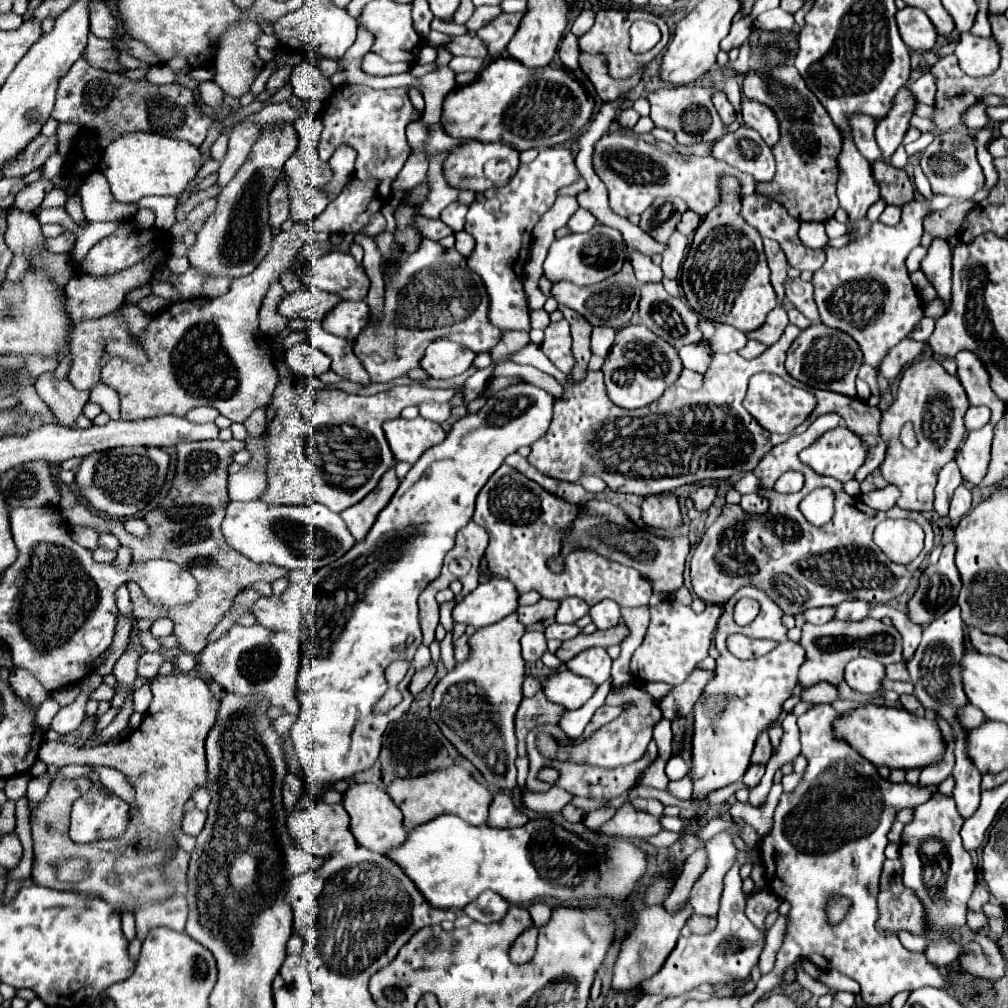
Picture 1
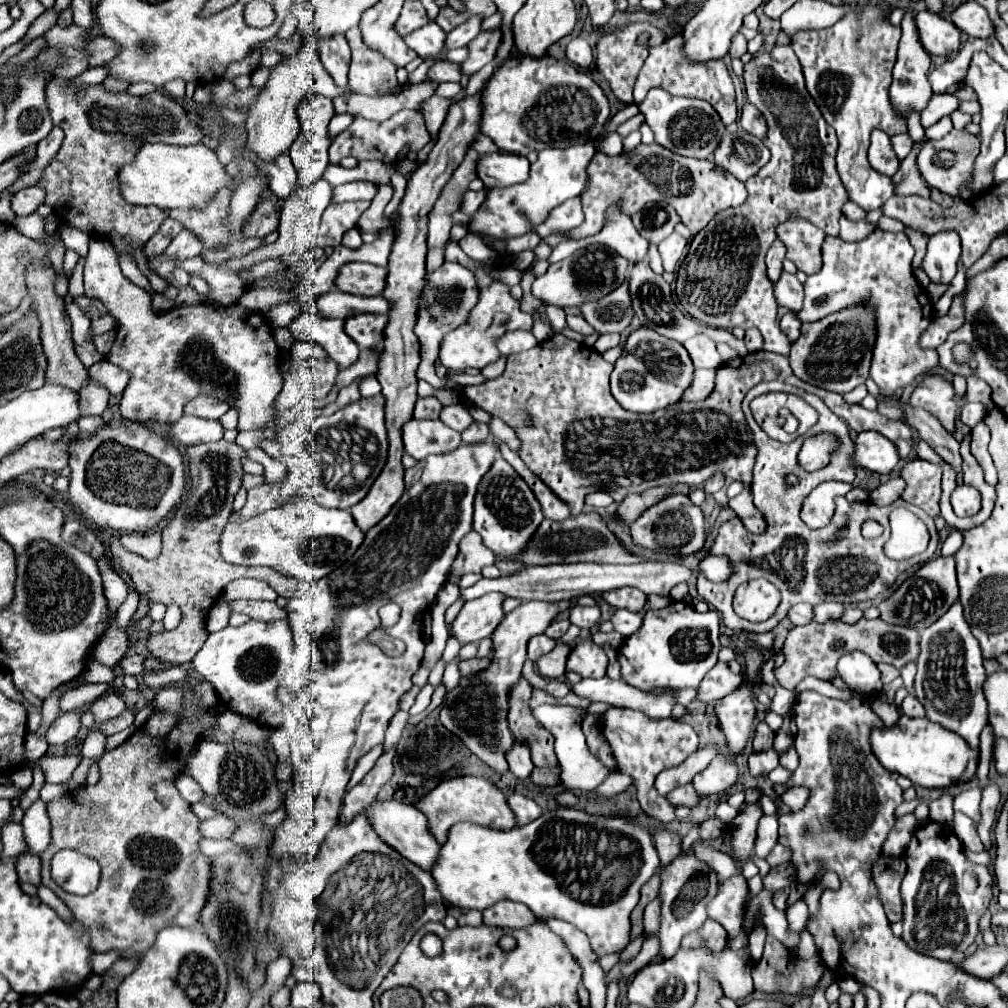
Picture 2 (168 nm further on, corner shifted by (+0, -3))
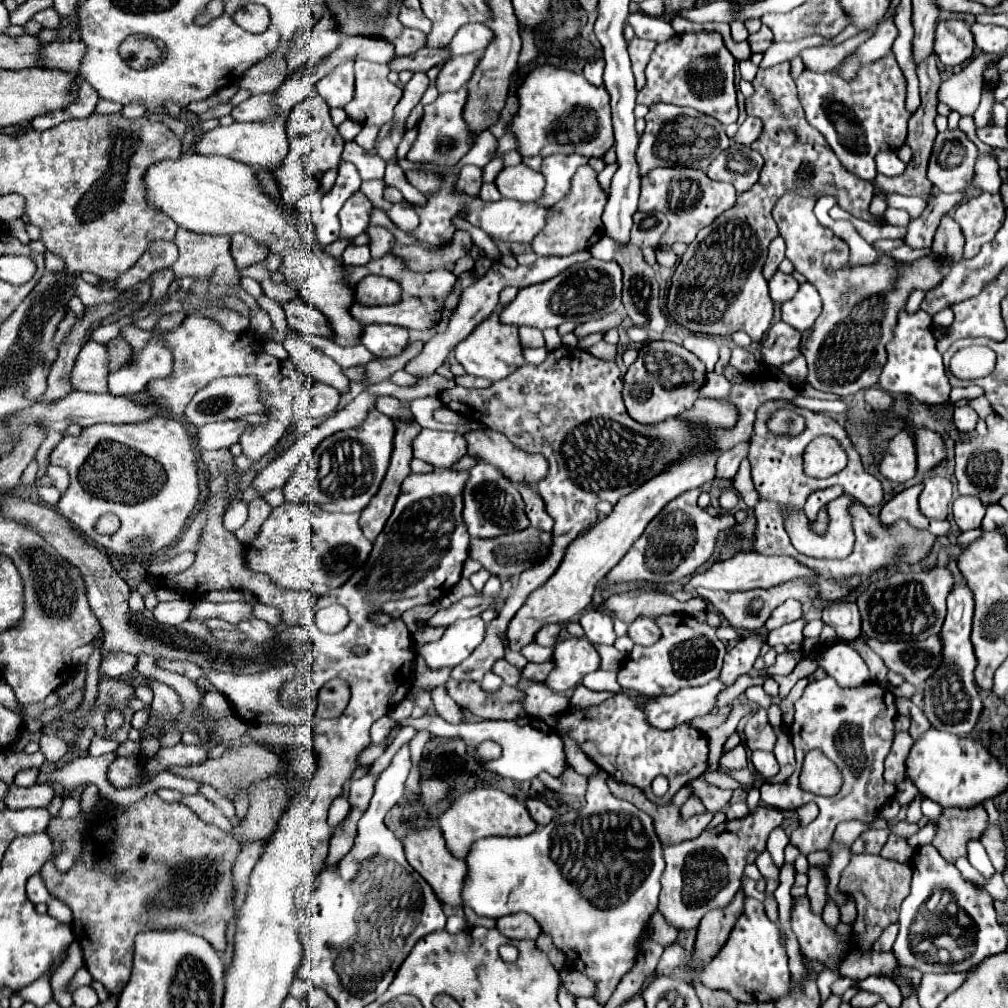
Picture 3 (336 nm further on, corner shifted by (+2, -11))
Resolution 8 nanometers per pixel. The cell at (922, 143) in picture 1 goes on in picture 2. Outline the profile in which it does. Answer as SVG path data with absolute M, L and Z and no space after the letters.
M949 116L943 117L936 124L925 130L926 140L939 140L953 129Z

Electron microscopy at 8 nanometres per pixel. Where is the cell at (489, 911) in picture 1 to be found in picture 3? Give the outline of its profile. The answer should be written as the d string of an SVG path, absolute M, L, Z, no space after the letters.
M524 912L518 914L506 914L502 918L496 920L496 928L500 930L502 936L510 938L510 940L522 940L522 938L532 938L536 940L538 934L542 932L538 922Z

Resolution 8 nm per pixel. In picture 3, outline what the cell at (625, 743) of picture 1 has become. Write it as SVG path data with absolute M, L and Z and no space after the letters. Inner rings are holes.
M620 694L610 696L596 708L588 710L572 710L560 714L558 730L570 730L570 734L580 742L584 754L606 770L614 780L638 786L648 800L654 804L670 804L674 794L690 782L690 778L698 778L708 766L708 742L706 736L688 724L676 726L672 730L656 730L644 722L642 710L636 704ZM656 776L666 776L670 782L668 794L656 798L650 790L650 784Z

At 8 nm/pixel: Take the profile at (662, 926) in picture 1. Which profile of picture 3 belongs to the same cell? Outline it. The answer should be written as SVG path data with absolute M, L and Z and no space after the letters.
M758 804L754 816L742 820L726 820L720 826L702 832L698 838L678 846L664 848L666 870L662 874L662 890L658 898L658 912L676 930L690 930L700 924L700 918L716 908L728 906L740 888L740 878L746 864L766 848L768 834L780 826L782 812Z

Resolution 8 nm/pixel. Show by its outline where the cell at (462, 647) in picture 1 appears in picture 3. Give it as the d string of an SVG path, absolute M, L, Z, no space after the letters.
M454 680L446 682L446 692L454 698L462 708L470 710L478 718L496 720L496 718L520 718L526 714L522 702L524 692L520 688L500 686L500 690L488 692L478 682Z

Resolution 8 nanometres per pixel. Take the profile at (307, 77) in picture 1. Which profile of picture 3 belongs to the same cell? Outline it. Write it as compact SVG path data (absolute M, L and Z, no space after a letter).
M318 94L306 98L304 102L300 102L298 106L292 108L292 112L288 114L288 120L286 120L286 134L288 134L290 150L288 150L288 156L284 158L282 166L274 172L274 178L280 186L282 200L288 206L296 206L300 198L304 198L308 192L318 188L318 182L324 172L338 168L344 140L338 134L336 126L332 124L328 104Z

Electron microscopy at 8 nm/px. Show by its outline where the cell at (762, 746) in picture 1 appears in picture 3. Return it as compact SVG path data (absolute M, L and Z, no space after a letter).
M758 708L756 714L750 716L750 720L746 722L746 728L744 728L744 738L746 738L746 746L750 750L766 750L766 752L774 750L776 732L768 724L764 708Z

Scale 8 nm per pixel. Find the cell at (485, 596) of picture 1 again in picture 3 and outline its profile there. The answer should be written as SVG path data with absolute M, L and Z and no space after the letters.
M480 616L458 620L450 624L442 638L436 642L428 642L418 648L418 654L424 658L430 668L456 666L466 660L484 640L484 620Z

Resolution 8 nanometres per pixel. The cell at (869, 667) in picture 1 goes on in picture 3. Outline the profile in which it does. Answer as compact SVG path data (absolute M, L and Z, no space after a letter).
M844 642L832 644L824 654L820 654L818 664L842 686L842 688L860 688L870 682L870 672L864 660L856 650L844 646Z

